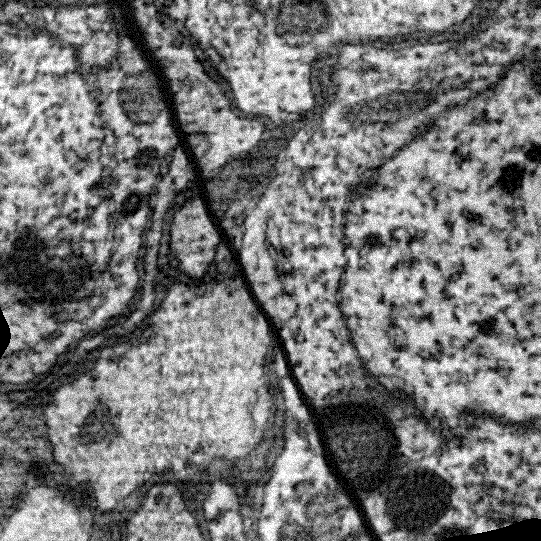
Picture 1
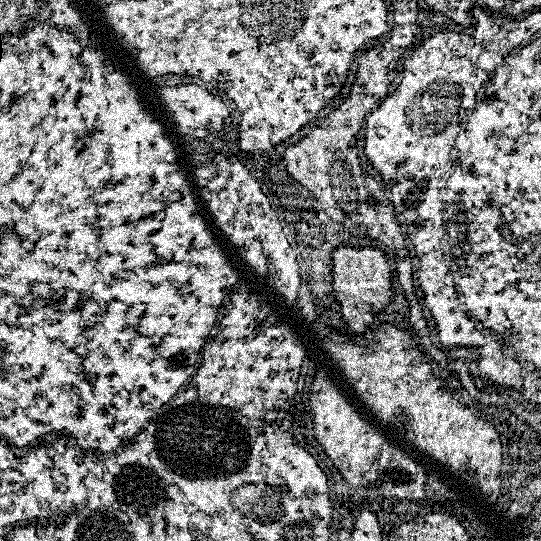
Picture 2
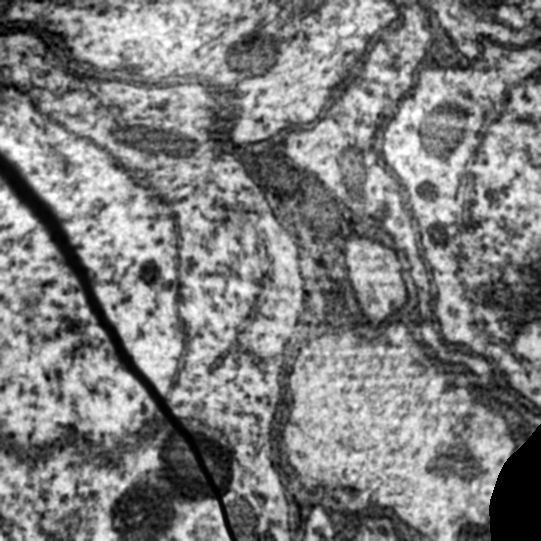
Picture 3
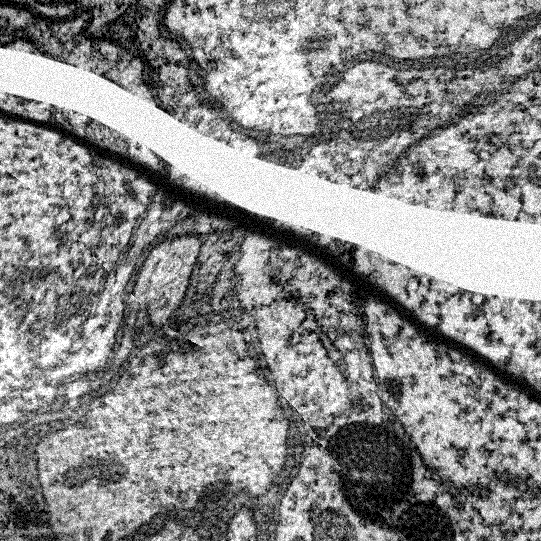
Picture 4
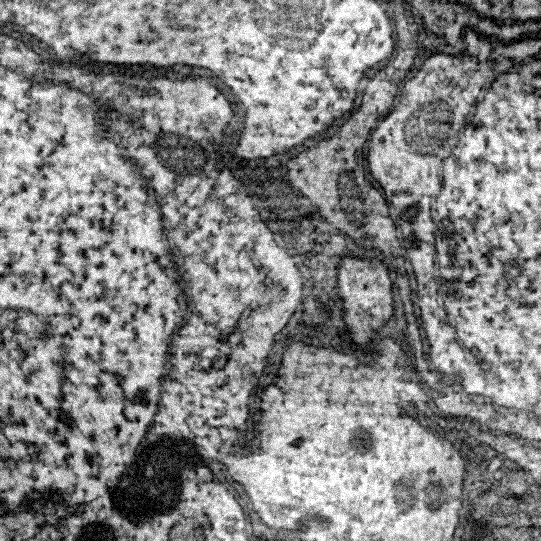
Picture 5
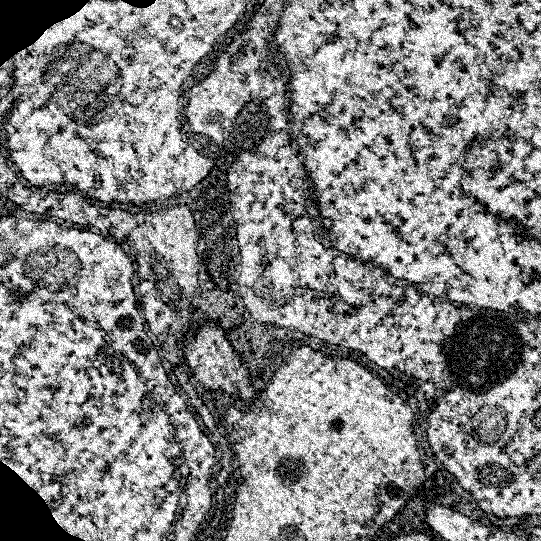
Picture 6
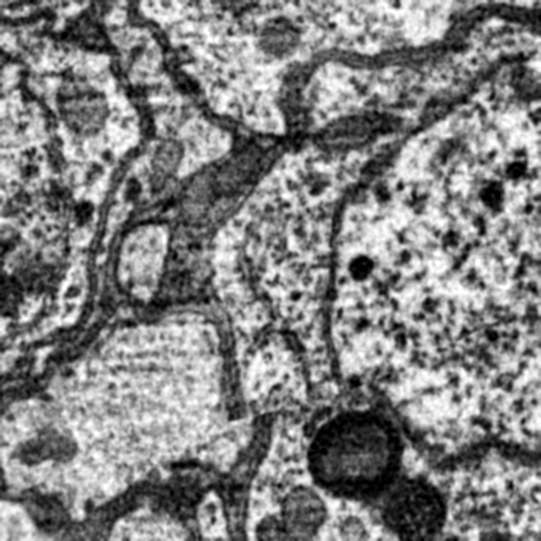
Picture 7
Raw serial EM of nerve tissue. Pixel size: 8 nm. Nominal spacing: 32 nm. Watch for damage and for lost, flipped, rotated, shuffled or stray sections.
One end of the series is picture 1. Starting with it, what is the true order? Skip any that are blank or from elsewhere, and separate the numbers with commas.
1, 3, 7, 4, 2, 5, 6

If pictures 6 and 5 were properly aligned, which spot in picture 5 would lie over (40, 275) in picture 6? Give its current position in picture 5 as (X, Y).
(441, 125)

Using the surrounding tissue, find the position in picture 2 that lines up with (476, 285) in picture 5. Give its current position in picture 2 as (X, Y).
(488, 260)

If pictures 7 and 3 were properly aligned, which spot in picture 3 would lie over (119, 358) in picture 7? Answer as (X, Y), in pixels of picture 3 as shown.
(396, 380)

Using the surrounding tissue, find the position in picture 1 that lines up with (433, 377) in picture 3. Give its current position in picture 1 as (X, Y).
(137, 350)

